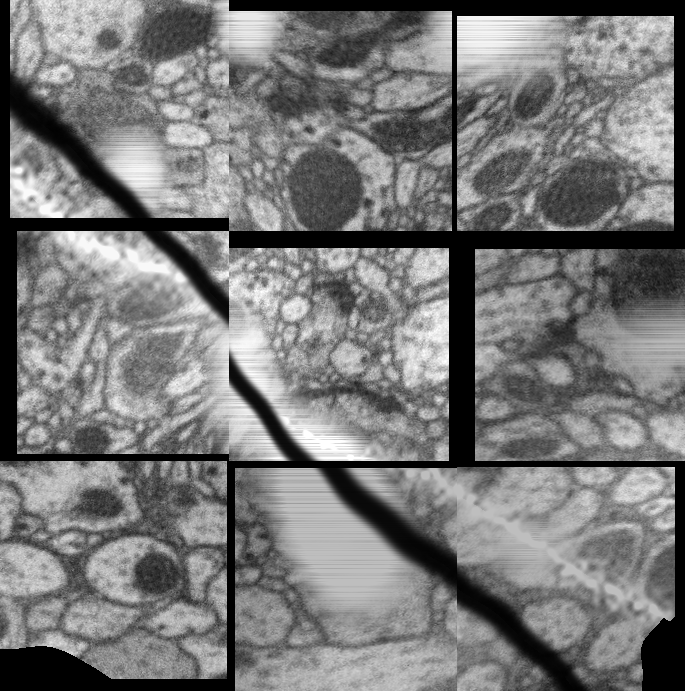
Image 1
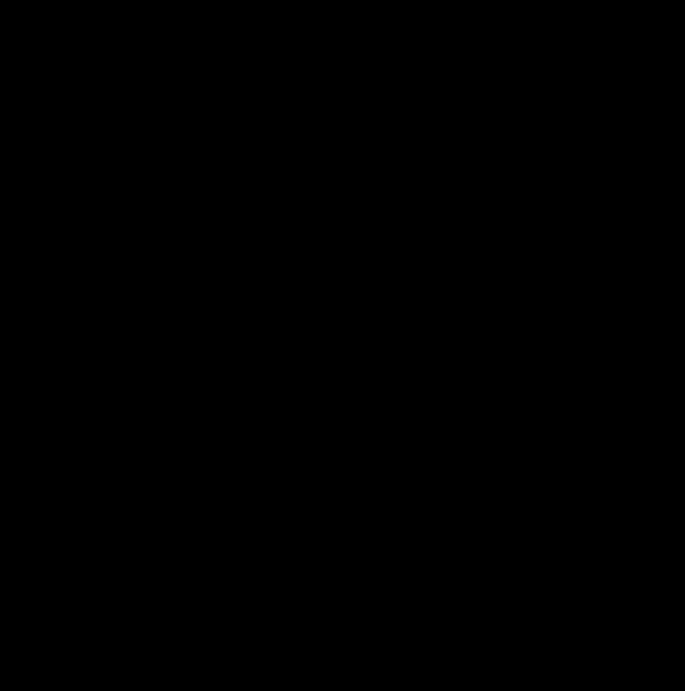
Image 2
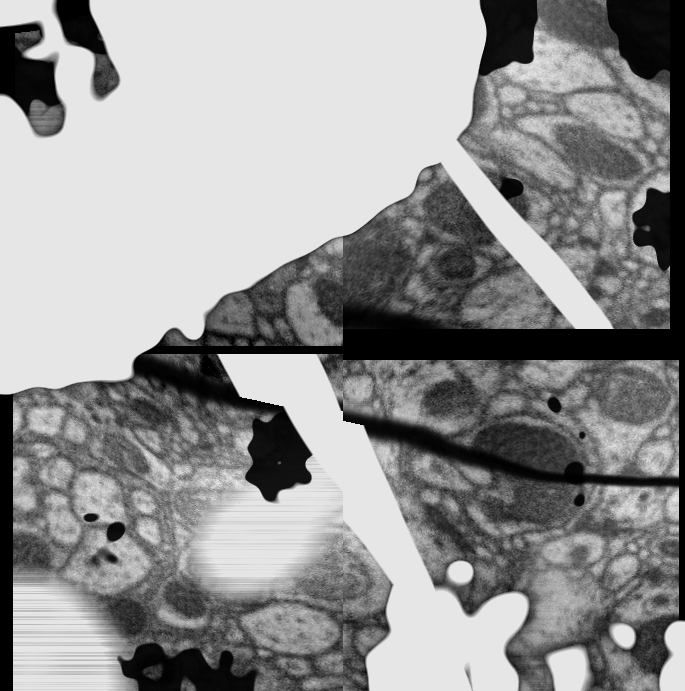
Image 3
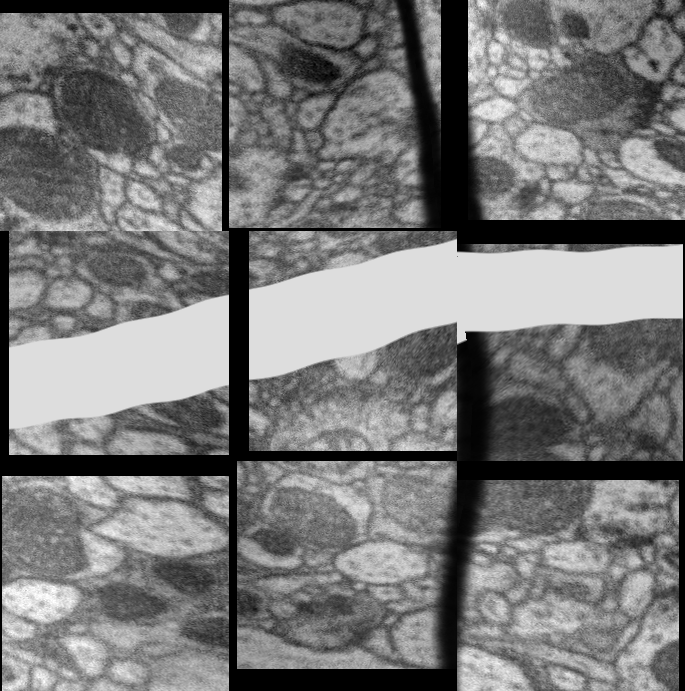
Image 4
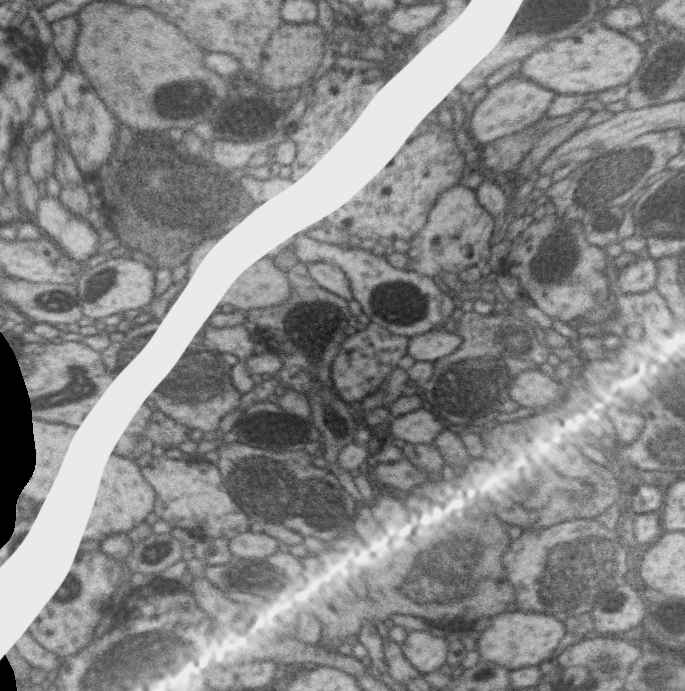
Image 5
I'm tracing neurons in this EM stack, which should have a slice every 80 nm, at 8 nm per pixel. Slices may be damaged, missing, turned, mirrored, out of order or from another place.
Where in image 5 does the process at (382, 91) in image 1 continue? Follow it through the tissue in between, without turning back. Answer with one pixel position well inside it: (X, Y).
(511, 107)

